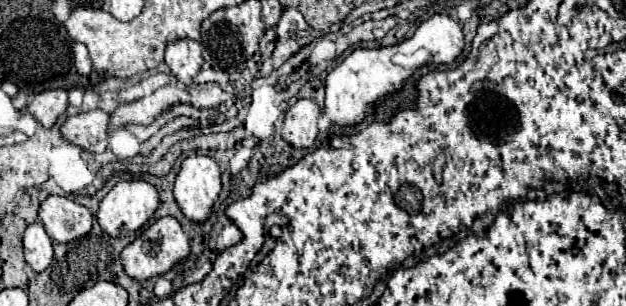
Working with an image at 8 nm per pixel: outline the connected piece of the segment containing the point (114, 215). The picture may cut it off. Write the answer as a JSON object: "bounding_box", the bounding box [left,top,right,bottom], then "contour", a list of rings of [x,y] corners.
{"bounding_box":[97,182,159,238],"contour":[[[119,182],[101,200],[97,220],[107,236],[119,238],[137,232],[153,216],[157,206],[159,194],[149,182]]]}

